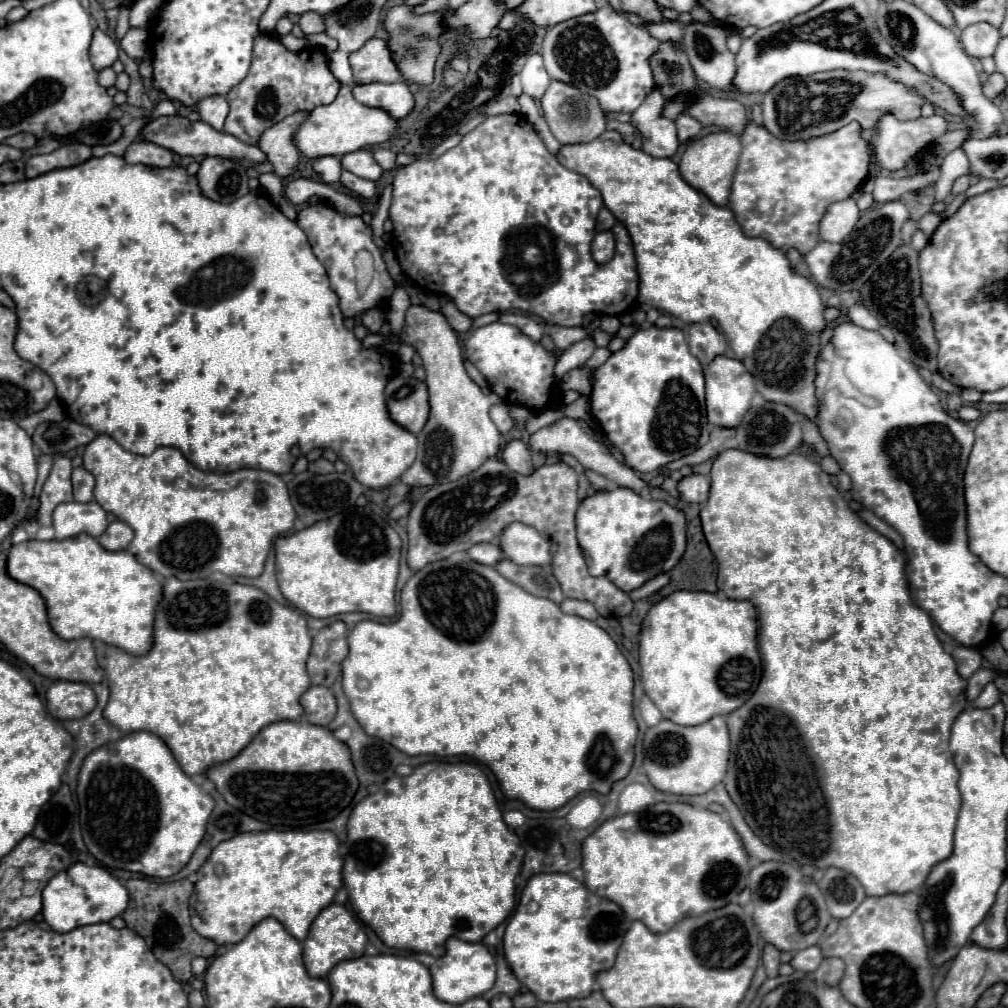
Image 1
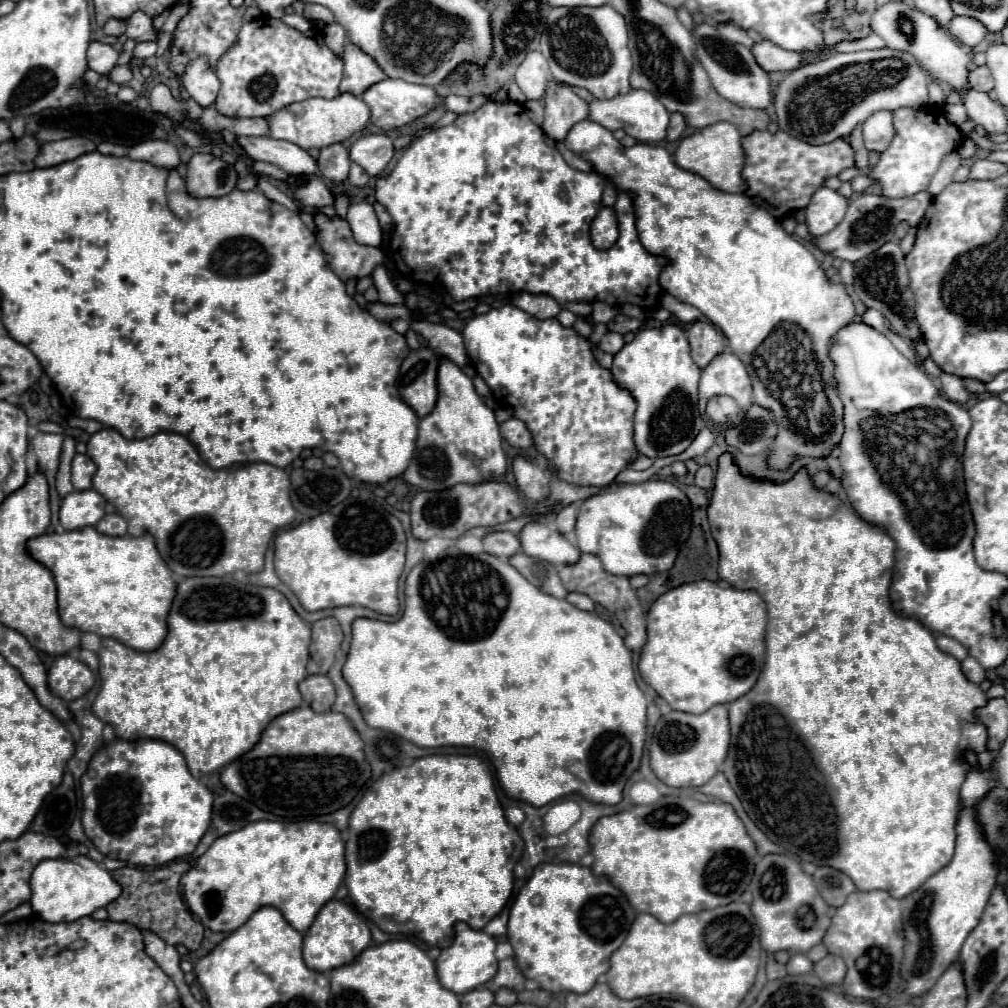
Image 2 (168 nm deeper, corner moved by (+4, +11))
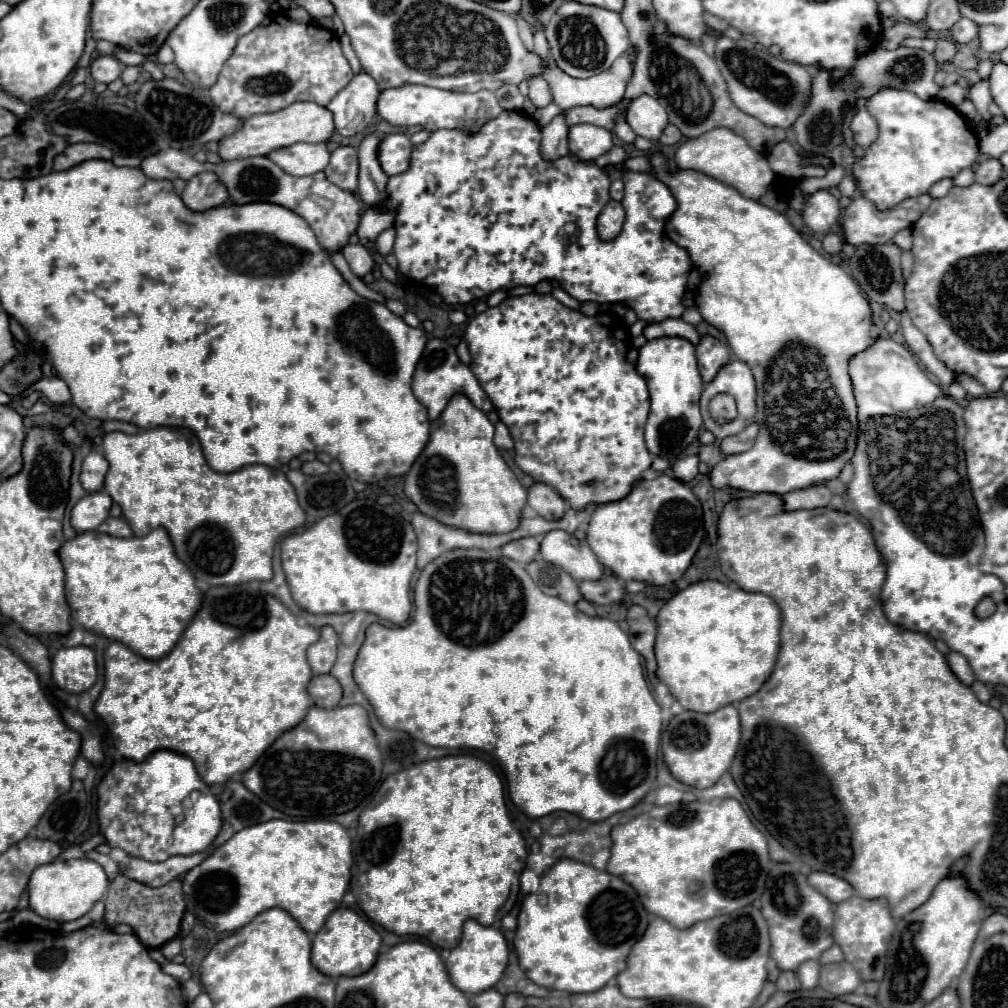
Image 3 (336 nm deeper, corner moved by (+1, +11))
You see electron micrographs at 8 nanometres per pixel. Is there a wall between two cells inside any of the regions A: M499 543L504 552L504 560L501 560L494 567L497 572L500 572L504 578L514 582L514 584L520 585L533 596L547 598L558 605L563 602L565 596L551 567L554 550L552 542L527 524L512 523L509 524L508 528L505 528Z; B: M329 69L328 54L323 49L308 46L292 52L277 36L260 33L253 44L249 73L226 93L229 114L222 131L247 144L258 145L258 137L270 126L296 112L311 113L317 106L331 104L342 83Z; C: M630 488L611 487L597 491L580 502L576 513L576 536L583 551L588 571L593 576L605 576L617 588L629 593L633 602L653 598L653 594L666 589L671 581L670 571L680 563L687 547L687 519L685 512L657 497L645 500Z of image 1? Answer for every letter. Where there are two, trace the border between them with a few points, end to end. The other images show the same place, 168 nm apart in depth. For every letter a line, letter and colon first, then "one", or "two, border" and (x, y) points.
A: two, border (504, 557), (511, 559), (519, 565), (550, 566)
B: one
C: two, border (669, 573), (665, 571), (654, 575), (629, 593)

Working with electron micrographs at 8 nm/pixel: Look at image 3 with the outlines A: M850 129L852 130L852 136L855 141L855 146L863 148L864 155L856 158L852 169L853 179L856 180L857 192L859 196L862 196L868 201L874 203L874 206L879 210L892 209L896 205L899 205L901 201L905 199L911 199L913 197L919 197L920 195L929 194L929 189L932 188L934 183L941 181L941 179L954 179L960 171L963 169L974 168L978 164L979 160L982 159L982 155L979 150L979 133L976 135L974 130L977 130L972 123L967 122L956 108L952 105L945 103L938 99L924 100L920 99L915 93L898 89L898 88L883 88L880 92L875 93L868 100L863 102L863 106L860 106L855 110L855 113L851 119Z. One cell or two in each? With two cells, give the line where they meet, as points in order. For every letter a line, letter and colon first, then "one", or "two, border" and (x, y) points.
A: two, border (862, 106), (875, 120), (877, 126), (877, 134), (865, 150)

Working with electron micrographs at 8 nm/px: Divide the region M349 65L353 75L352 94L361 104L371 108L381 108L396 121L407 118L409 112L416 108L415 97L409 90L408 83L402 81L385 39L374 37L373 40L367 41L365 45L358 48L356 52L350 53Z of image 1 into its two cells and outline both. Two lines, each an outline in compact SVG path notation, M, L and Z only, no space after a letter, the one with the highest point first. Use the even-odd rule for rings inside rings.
M374 37L356 52L350 53L349 65L352 69L351 84L353 86L371 83L391 84L402 81L385 39Z
M371 83L352 87L352 94L358 102L371 108L381 108L396 121L409 116L416 108L416 100L408 83Z

